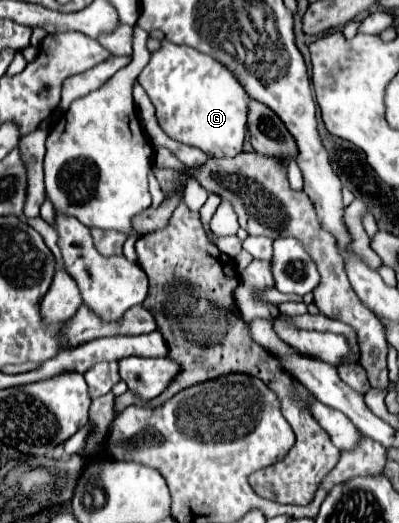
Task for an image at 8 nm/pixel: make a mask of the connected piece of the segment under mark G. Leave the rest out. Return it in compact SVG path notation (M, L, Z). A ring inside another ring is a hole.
M163 41L161 49L151 55L151 61L147 63L147 67L141 71L141 75L137 79L157 109L157 119L159 119L161 129L171 139L181 141L191 147L199 147L209 157L231 157L231 155L241 153L241 147L245 141L249 97L247 97L245 89L241 87L241 83L237 83L235 75L231 75L211 55L195 51L193 47Z

